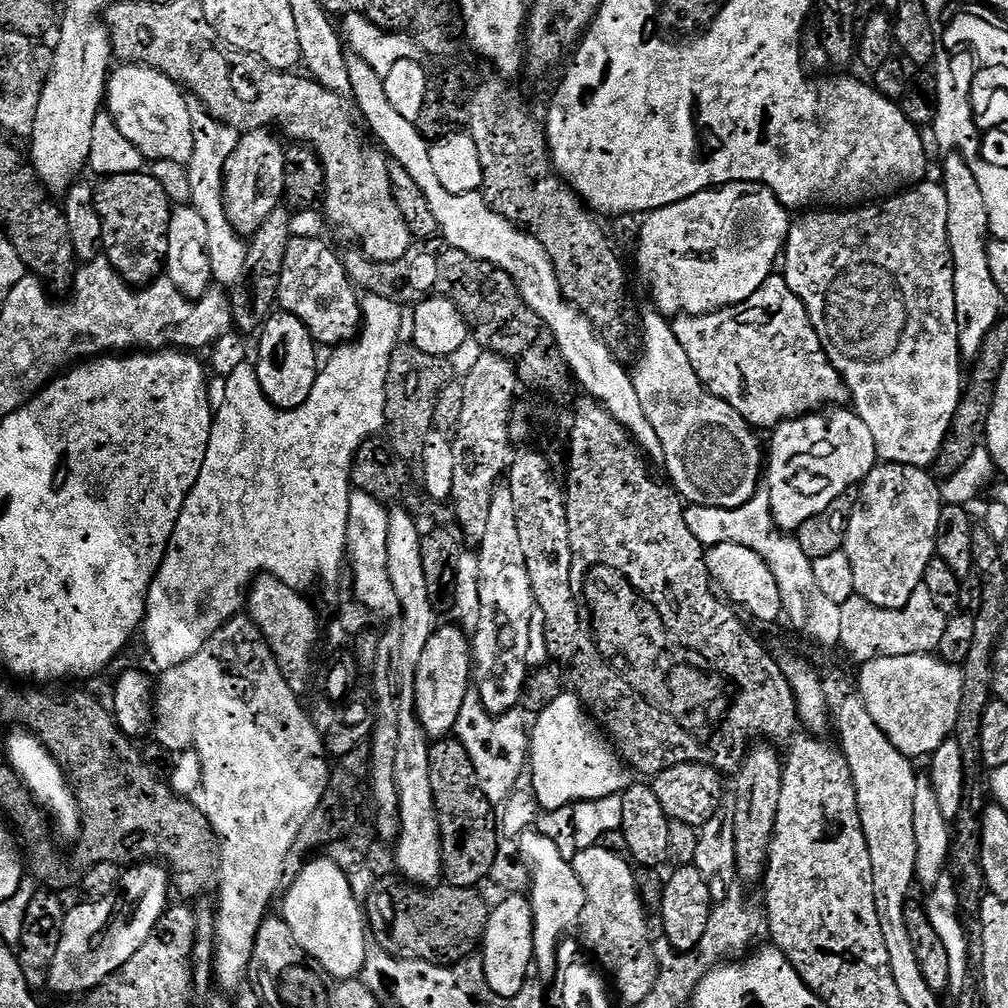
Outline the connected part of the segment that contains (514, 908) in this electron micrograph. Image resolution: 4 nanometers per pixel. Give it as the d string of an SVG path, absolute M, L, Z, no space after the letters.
M508 894L501 905L493 907L488 914L488 925L482 941L486 982L493 997L500 996L509 1002L529 979L534 964L534 934L532 933L532 906L524 894Z

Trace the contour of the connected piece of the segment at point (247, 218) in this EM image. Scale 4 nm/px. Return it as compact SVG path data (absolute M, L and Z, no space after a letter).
M269 128L248 131L240 136L238 146L228 153L223 176L223 205L227 220L237 233L250 238L258 227L281 205L285 190L285 145L276 138L277 133Z

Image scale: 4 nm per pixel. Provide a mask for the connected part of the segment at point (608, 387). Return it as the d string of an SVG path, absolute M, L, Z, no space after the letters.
M355 54L348 56L348 69L352 87L351 99L356 100L355 111L358 116L360 111L359 119L368 123L369 130L376 135L375 143L414 178L415 185L425 194L430 210L437 218L437 226L443 239L450 246L474 258L490 262L510 274L526 306L530 306L530 310L534 310L534 314L538 314L538 318L542 318L542 322L546 322L546 326L554 334L558 350L562 350L562 358L568 363L568 371L572 373L573 381L579 387L581 384L588 391L585 393L599 402L632 435L645 456L656 462L663 461L662 442L658 442L658 434L654 434L654 426L650 426L650 418L646 418L646 410L642 410L642 402L638 402L631 371L620 365L623 363L596 333L596 327L564 297L546 250L542 250L542 246L529 232L523 232L494 212L480 192L450 194L446 191L442 182L438 182L434 175L428 153L429 141L424 139L413 121L402 118L402 114L394 110L390 98L386 98L384 77L378 75L362 57Z

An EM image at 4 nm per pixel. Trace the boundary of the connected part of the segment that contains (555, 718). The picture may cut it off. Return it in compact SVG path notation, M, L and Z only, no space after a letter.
M565 694L554 698L554 702L550 702L550 706L546 706L546 710L542 710L535 717L530 728L530 776L531 772L530 792L539 807L546 812L568 805L575 806L582 800L618 796L634 783L634 776L629 765L609 743L605 733L597 727L584 705L580 703L579 696L575 694Z

